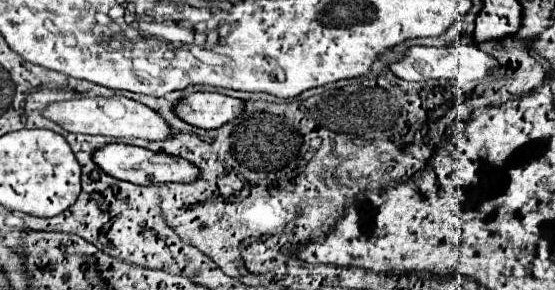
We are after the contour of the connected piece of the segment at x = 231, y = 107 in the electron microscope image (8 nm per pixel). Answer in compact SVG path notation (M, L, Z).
M191 93L177 105L177 115L201 129L219 129L245 111L245 101L221 93Z

